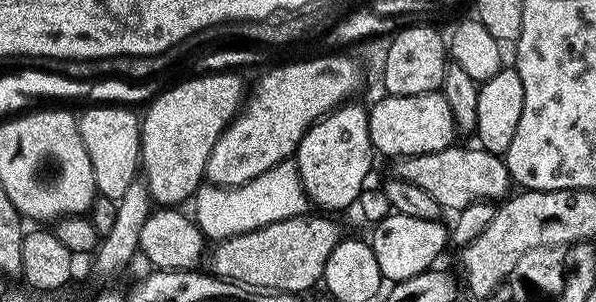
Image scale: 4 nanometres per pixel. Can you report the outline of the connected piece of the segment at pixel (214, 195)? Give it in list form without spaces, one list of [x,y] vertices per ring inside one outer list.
[[[287,159],[253,180],[248,180],[240,188],[202,186],[197,189],[192,204],[191,216],[201,229],[201,235],[210,241],[220,242],[228,240],[230,236],[262,228],[271,222],[304,217],[305,207],[310,207],[311,201],[305,195],[301,179],[297,176],[296,163],[292,159]]]

